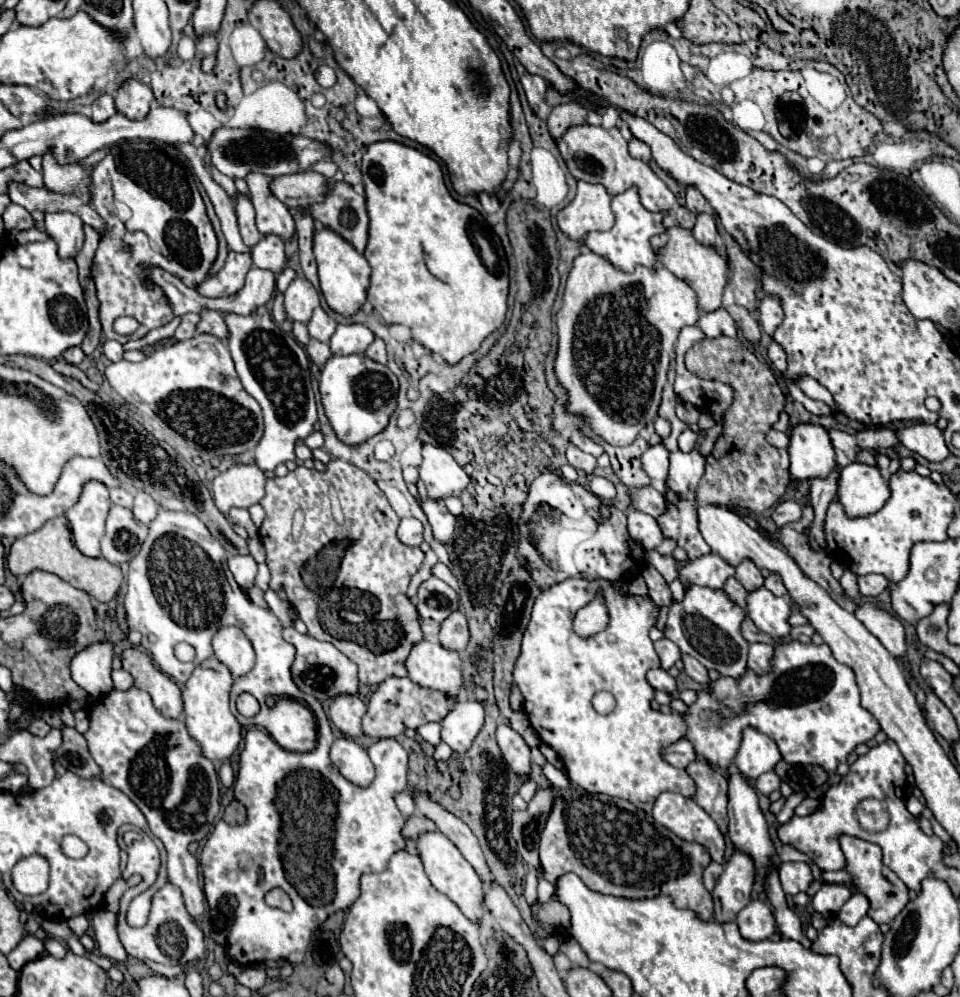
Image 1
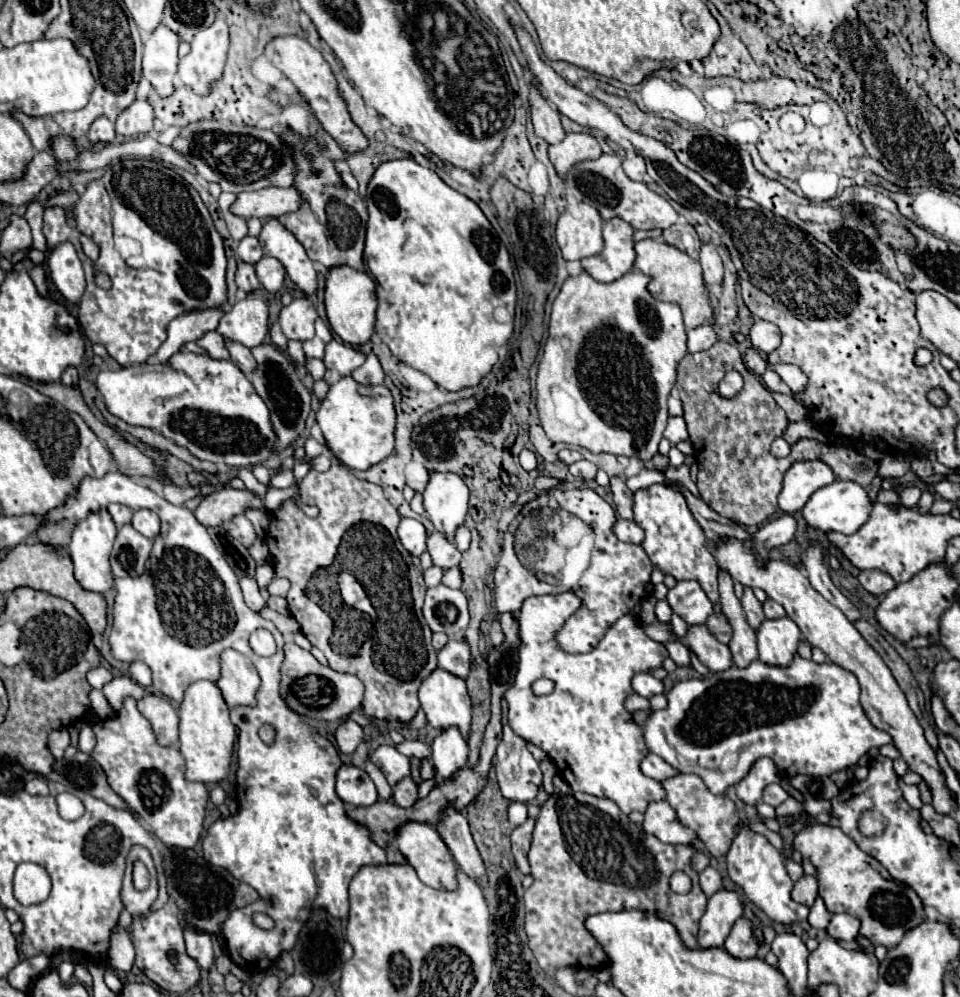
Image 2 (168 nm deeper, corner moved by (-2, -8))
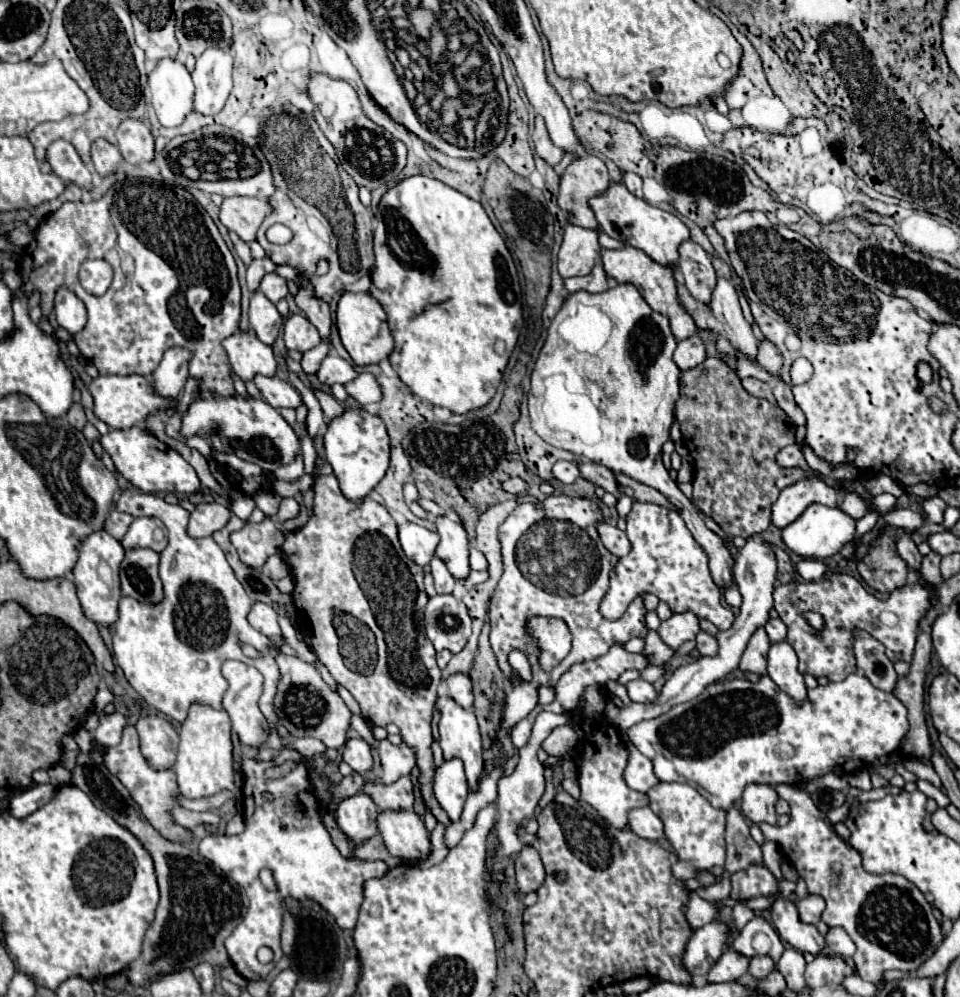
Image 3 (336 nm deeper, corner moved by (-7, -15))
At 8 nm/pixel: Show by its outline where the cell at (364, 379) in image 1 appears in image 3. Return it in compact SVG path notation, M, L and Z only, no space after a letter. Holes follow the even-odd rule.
M348 409L338 419L330 421L324 435L324 447L324 459L330 463L340 491L354 503L362 503L374 491L390 463L390 439L386 427L376 415L370 415L368 411Z

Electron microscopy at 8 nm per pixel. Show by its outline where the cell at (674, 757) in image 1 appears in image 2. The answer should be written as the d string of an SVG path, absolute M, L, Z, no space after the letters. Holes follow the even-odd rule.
M649 754L649 756L643 760L641 768L643 768L643 774L645 774L645 776L651 776L651 778L655 778L655 780L659 780L659 782L663 782L663 780L667 780L667 778L679 774L679 770L675 770L671 764L667 764L667 762L665 762L663 758L659 758L657 754Z

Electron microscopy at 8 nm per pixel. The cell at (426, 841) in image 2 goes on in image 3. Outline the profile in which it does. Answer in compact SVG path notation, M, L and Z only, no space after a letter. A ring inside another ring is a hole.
M380 811L376 825L384 847L392 857L412 859L430 855L430 835L424 827L424 821L414 811Z

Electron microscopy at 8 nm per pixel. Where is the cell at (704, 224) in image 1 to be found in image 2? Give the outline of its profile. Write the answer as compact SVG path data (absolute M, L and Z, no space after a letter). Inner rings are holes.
M705 242L701 246L699 262L701 262L701 268L703 268L705 284L715 284L715 282L723 280L723 260L721 260L717 248L711 242Z

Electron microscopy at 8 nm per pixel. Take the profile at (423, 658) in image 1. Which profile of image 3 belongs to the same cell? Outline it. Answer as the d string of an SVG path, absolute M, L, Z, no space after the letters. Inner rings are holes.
M440 697L438 699L438 709L442 713L440 717L440 747L444 753L444 761L450 759L460 759L464 763L466 771L466 781L468 789L472 793L478 791L480 785L480 775L484 769L484 755L482 755L482 743L480 743L480 731L478 731L478 721L474 717L474 711L464 711L462 707L456 707L456 701L450 697Z

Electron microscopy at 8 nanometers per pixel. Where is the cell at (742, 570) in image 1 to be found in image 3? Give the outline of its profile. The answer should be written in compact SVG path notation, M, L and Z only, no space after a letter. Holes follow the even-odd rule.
M760 627L760 631L756 631L756 635L752 635L742 661L740 661L740 671L742 673L752 673L752 675L766 675L766 655L768 655L770 643L768 643L768 635L764 635L764 629Z

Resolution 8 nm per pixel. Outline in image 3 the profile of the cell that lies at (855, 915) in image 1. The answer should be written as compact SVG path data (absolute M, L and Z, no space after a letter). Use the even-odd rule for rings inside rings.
M832 927L826 933L826 945L828 945L828 951L838 957L852 957L856 951L856 945L852 943L850 935L842 927Z

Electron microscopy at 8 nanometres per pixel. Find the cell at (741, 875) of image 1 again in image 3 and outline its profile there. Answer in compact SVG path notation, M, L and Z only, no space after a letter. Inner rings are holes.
M712 921L702 929L696 929L686 943L682 967L694 975L706 975L710 967L720 959L726 947L728 927L724 923Z

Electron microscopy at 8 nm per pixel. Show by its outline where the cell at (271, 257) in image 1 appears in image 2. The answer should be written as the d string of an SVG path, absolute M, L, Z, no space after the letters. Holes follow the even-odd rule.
M263 256L257 264L255 264L255 272L257 278L261 282L261 286L269 292L275 294L283 288L283 280L285 280L285 268L279 260L275 260L273 256Z

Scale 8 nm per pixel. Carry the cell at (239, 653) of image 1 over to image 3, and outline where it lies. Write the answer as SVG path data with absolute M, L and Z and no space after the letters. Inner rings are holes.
M224 661L222 665L222 675L224 679L228 681L228 691L224 695L224 709L228 711L230 715L230 721L232 721L232 729L238 733L240 737L240 743L248 749L260 749L264 743L266 743L266 737L268 737L268 721L264 719L264 715L260 713L258 709L258 697L260 697L260 691L262 691L262 675L260 671L256 671L254 667L242 663L242 661Z

